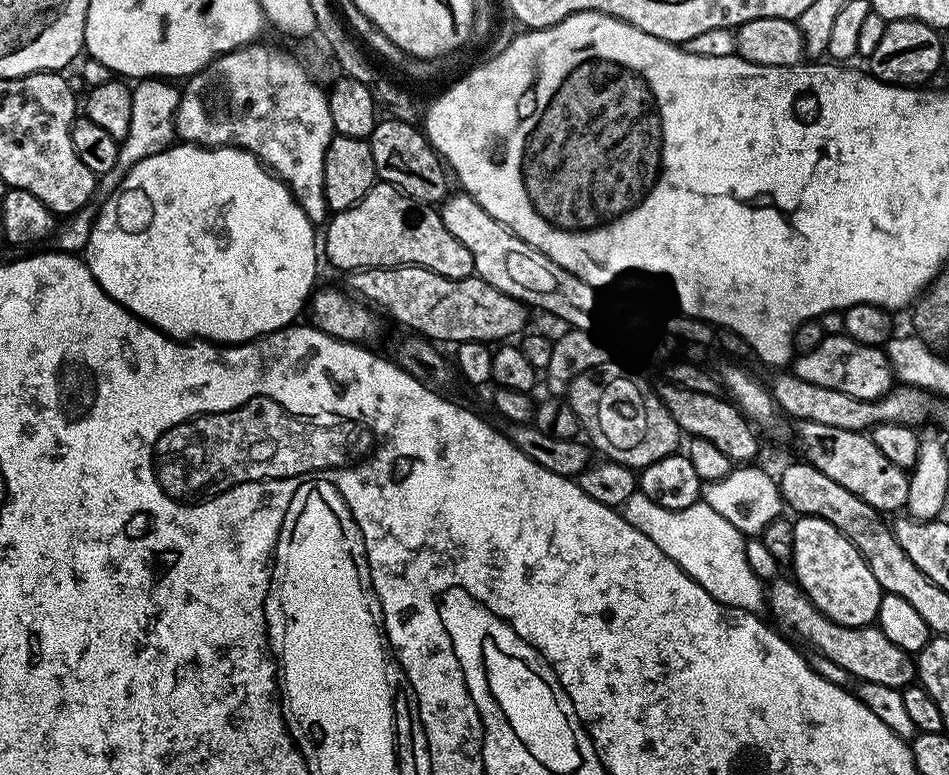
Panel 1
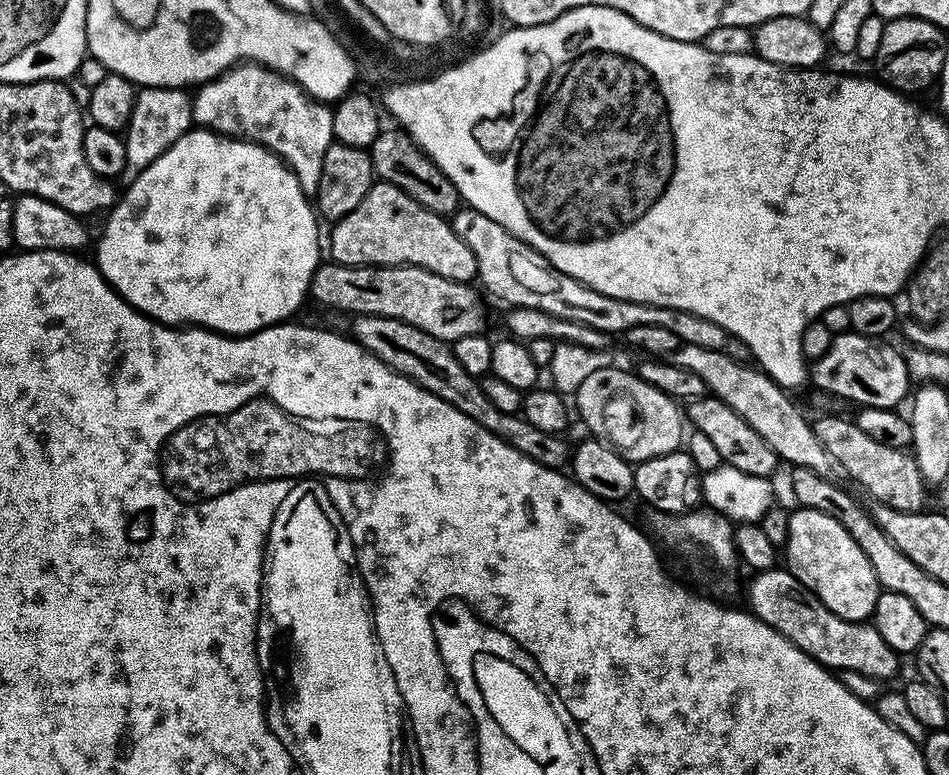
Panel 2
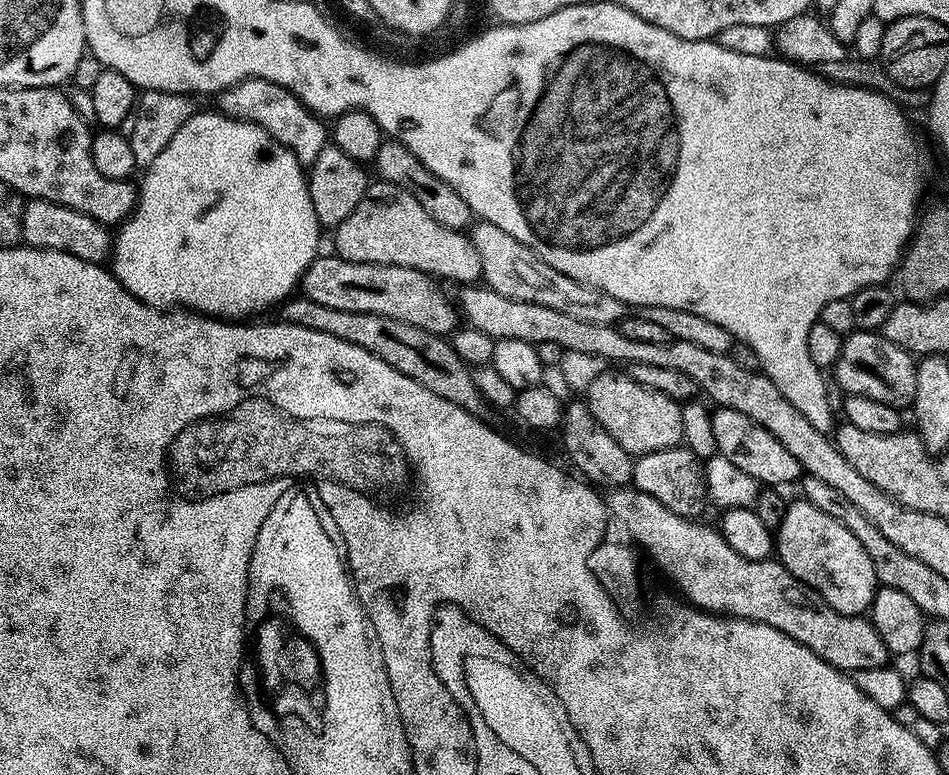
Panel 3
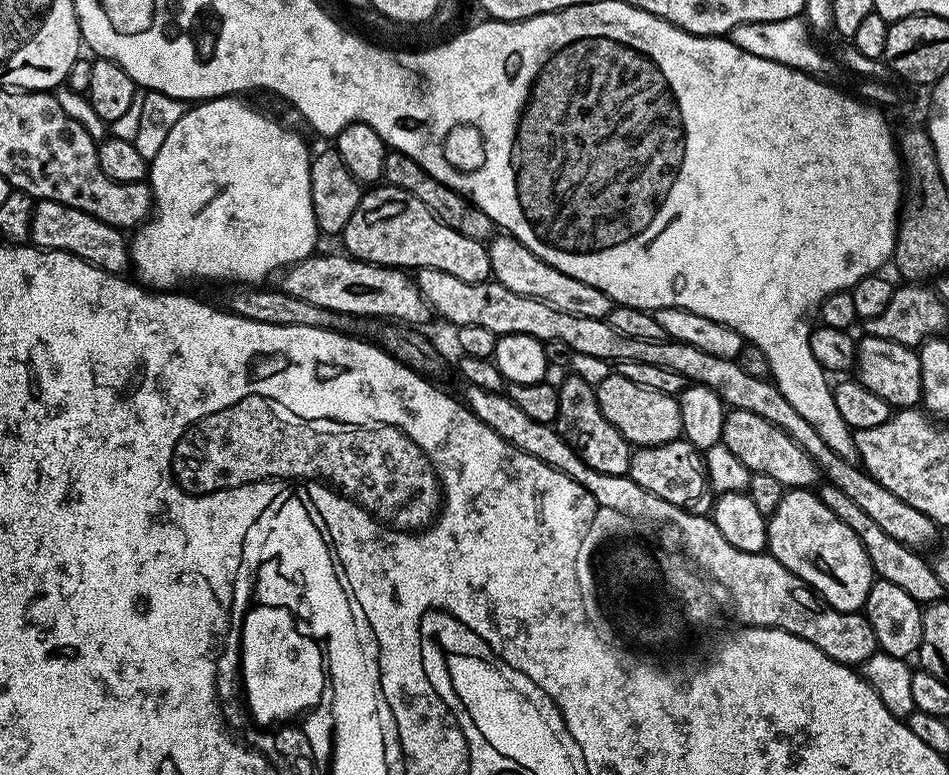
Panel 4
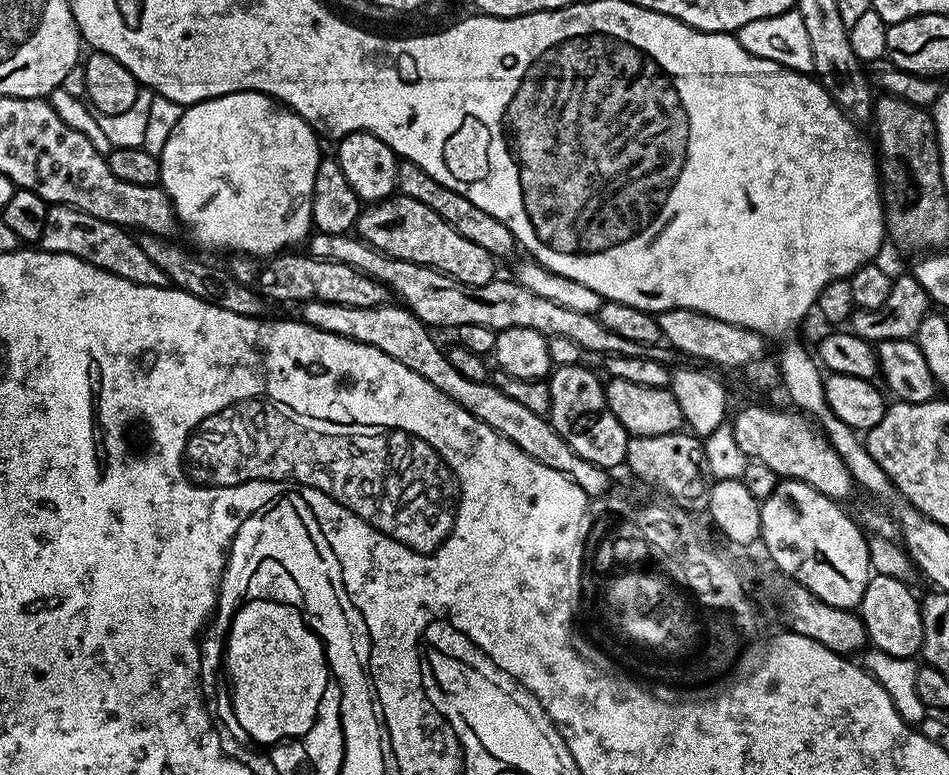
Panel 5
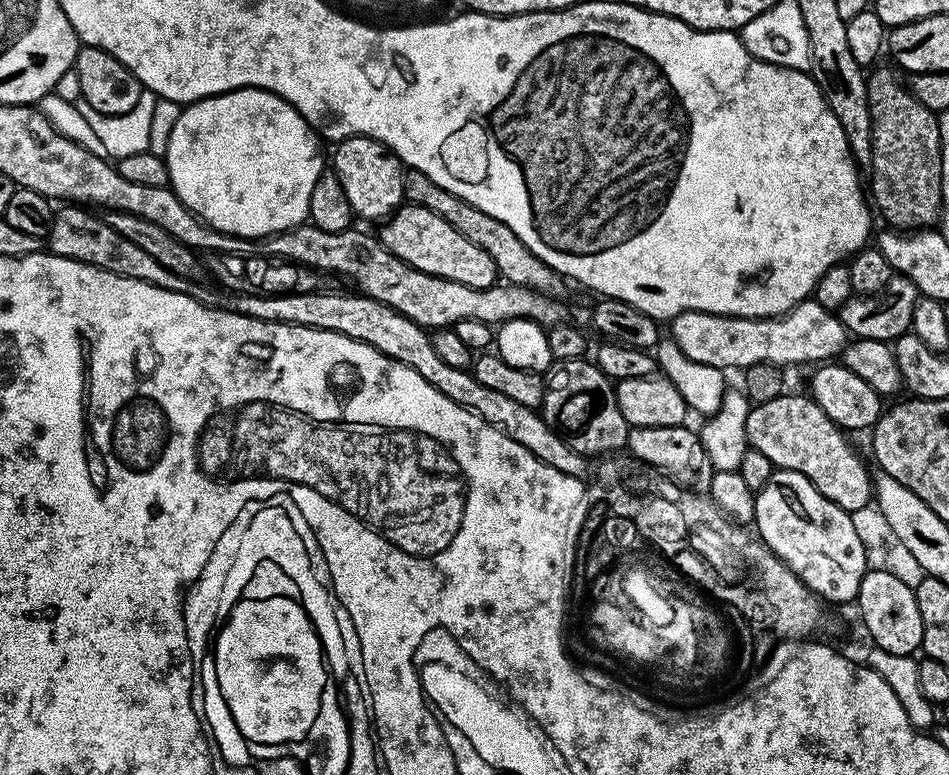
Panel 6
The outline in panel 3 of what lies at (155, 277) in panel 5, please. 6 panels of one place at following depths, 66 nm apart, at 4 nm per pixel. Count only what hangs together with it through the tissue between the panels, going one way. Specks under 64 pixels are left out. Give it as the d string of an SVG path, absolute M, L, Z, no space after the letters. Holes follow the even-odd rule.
M29 199L22 214L24 244L29 248L65 252L74 258L82 258L91 264L103 265L111 257L114 243L109 225L82 214L73 208L55 204L49 200ZM109 232L109 233L108 233Z

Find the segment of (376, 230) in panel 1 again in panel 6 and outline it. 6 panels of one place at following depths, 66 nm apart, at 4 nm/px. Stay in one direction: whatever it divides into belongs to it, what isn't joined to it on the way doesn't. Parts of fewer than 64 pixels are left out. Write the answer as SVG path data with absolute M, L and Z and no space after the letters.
M405 202L379 228L378 239L386 246L386 250L390 250L390 254L402 258L402 262L426 274L450 278L450 282L462 282L462 286L475 288L488 288L497 283L494 258L490 258L490 254L486 254L482 246L474 246L470 238L458 234L458 230L454 230L454 226L446 222L446 218L438 218L438 214L431 210Z

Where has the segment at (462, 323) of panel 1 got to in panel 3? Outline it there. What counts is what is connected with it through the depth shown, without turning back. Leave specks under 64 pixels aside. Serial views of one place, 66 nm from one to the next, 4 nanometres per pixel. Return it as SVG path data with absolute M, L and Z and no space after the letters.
M335 254L324 255L317 255L298 285L299 291L314 298L314 302L322 302L322 306L330 306L334 310L398 318L398 322L410 322L410 326L430 330L430 334L442 337L457 331L457 305L448 301L447 294L439 288L441 285L427 272L393 264L350 262Z

